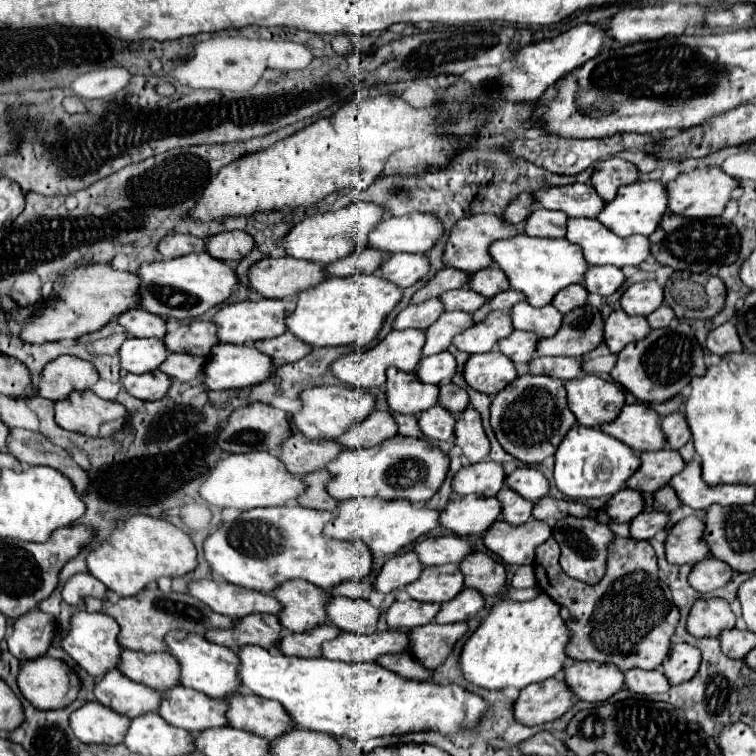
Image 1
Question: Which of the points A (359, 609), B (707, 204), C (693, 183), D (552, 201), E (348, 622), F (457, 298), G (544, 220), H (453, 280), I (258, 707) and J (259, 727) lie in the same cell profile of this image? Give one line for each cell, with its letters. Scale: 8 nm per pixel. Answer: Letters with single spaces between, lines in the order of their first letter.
A E
B C
D
F
G
H
I J

